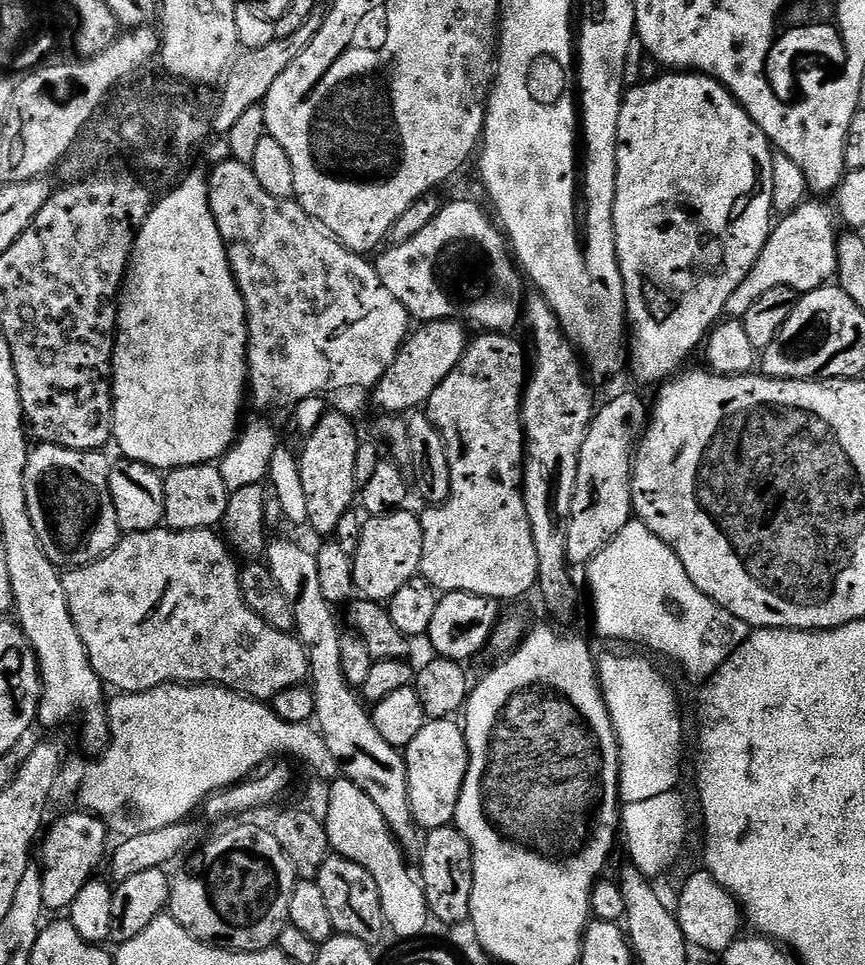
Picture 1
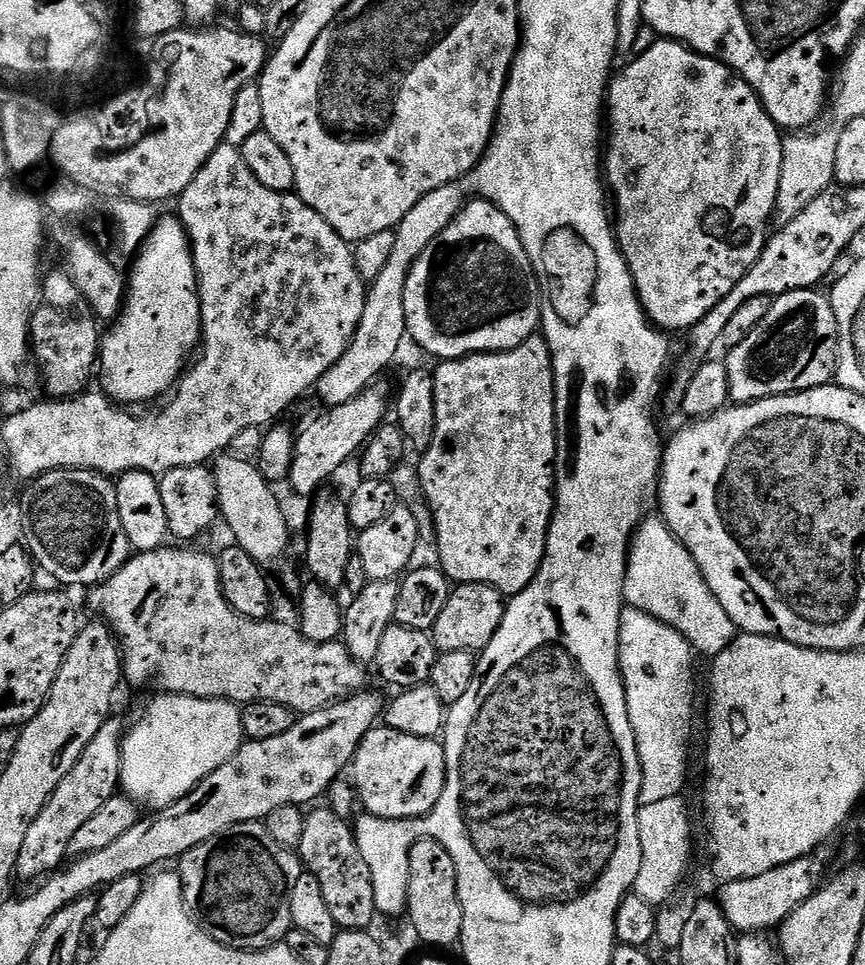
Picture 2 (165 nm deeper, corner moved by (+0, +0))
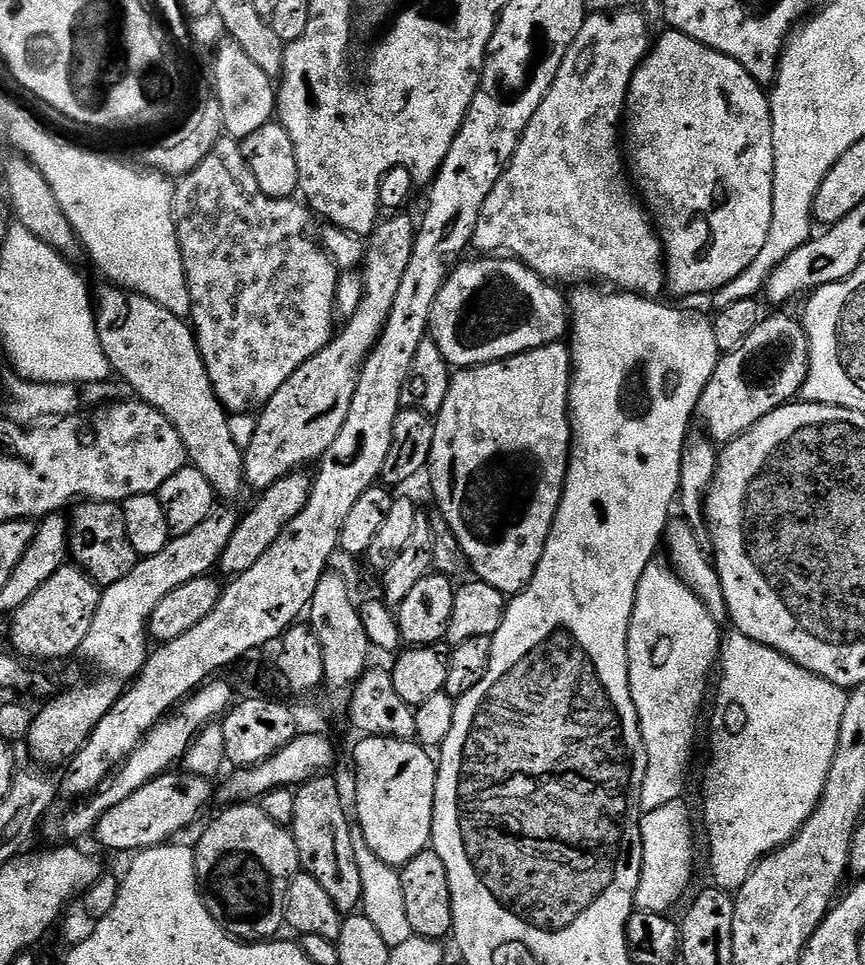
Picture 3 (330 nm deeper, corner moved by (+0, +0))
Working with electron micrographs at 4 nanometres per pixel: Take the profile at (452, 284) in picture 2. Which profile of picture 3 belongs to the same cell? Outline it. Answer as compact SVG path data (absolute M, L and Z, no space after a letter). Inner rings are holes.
M484 254L479 258L480 260L468 260L456 265L448 274L448 279L444 281L444 285L438 290L438 298L436 299L435 311L448 312L453 308L454 311L449 316L440 316L440 314L433 315L430 321L430 338L438 346L438 350L442 350L442 354L448 361L456 362L456 360L464 360L460 362L467 362L469 365L475 366L478 364L492 364L495 360L505 360L511 356L517 356L522 354L526 350L534 350L538 346L546 346L547 344L555 344L563 341L570 332L570 304L564 296L559 287L553 286L549 281L543 280L534 270L530 270L521 260L514 260L511 258L505 258L500 254Z

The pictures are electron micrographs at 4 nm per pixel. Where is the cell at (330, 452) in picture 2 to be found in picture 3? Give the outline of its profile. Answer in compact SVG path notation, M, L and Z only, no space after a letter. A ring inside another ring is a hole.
M297 470L263 489L259 493L260 501L245 516L243 513L239 517L234 534L230 534L230 542L226 542L226 550L222 550L220 555L218 568L225 572L225 577L235 578L250 570L250 566L254 566L254 562L258 562L258 558L262 558L262 554L266 554L266 550L274 546L278 534L286 530L288 523L302 514L312 492L313 482L313 477L306 473L307 471Z

